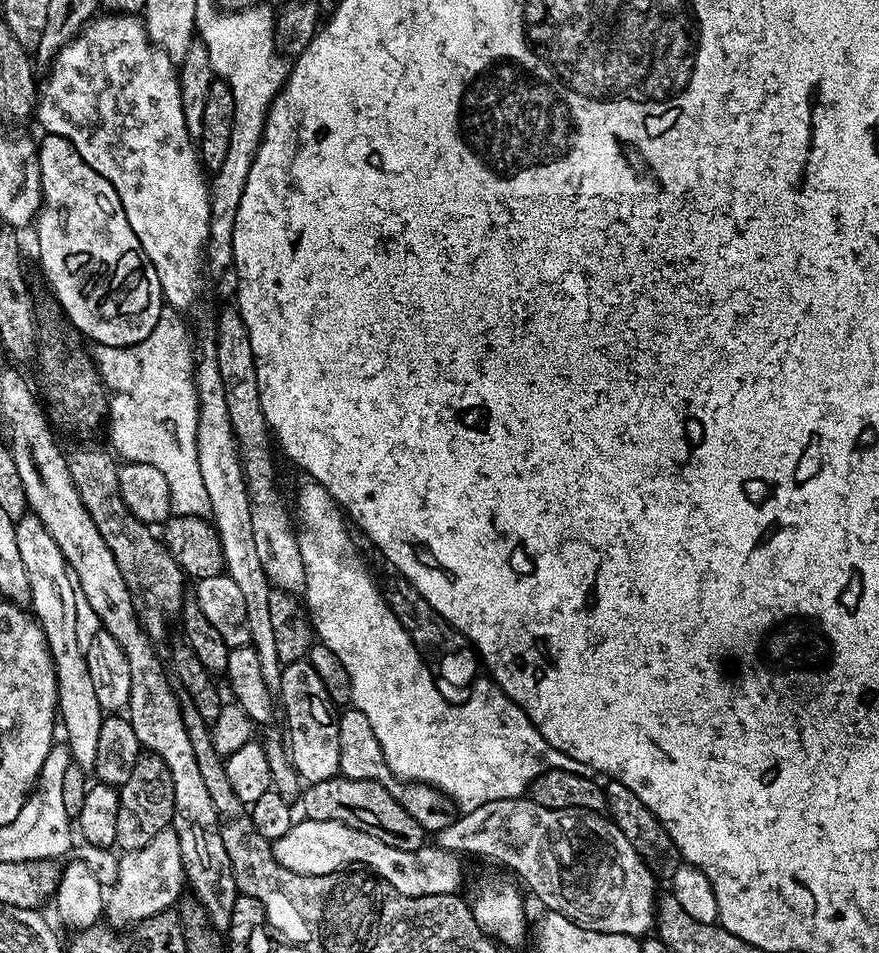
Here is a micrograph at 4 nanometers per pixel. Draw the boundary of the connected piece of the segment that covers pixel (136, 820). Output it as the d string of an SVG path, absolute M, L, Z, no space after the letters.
M151 754L141 755L140 760L126 778L124 784L119 785L120 809L118 810L118 834L115 847L121 853L137 852L154 838L162 829L169 827L174 814L174 794L170 774L160 759Z

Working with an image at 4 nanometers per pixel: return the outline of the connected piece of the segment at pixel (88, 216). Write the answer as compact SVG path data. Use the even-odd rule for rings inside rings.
M45 135L38 144L40 154L40 181L43 201L34 221L36 248L40 251L40 268L56 295L62 311L68 320L96 346L129 348L142 342L158 326L160 313L165 311L166 301L158 274L138 242L138 234L130 230L126 222L126 210L118 198L118 190L98 174L81 158L78 150L66 138Z

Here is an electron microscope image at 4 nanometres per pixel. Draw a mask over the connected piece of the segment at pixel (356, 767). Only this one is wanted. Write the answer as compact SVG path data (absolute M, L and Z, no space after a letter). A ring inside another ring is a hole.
M348 706L339 713L340 725L338 726L338 750L340 751L340 775L351 780L373 780L382 785L389 794L424 827L425 833L435 834L440 832L454 818L454 805L444 793L432 788L429 784L418 784L400 779L390 770L384 761L382 750L378 746L378 738L374 738L374 730L370 730L370 722L366 722L366 714L362 714L354 706Z

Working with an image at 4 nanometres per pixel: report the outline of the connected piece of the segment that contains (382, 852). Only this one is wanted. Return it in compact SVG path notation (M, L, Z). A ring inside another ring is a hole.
M299 819L282 838L273 841L272 849L275 860L296 874L322 876L322 874L330 874L358 865L368 869L379 879L386 880L397 895L406 897L428 897L448 893L455 895L460 890L464 878L461 857L455 852L446 851L436 844L425 844L416 851L399 850L398 847L389 846L381 839L366 834L356 827L346 826L345 823L333 820Z

